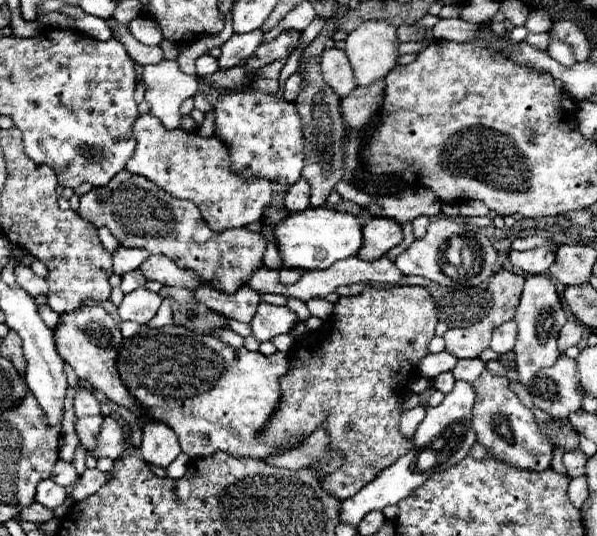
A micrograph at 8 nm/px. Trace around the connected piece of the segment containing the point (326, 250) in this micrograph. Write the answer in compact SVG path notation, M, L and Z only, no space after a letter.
M308 207L300 213L290 215L276 227L278 251L284 267L296 269L328 269L332 263L342 261L344 257L358 255L362 247L362 223L360 217L352 213L334 211L328 207Z

